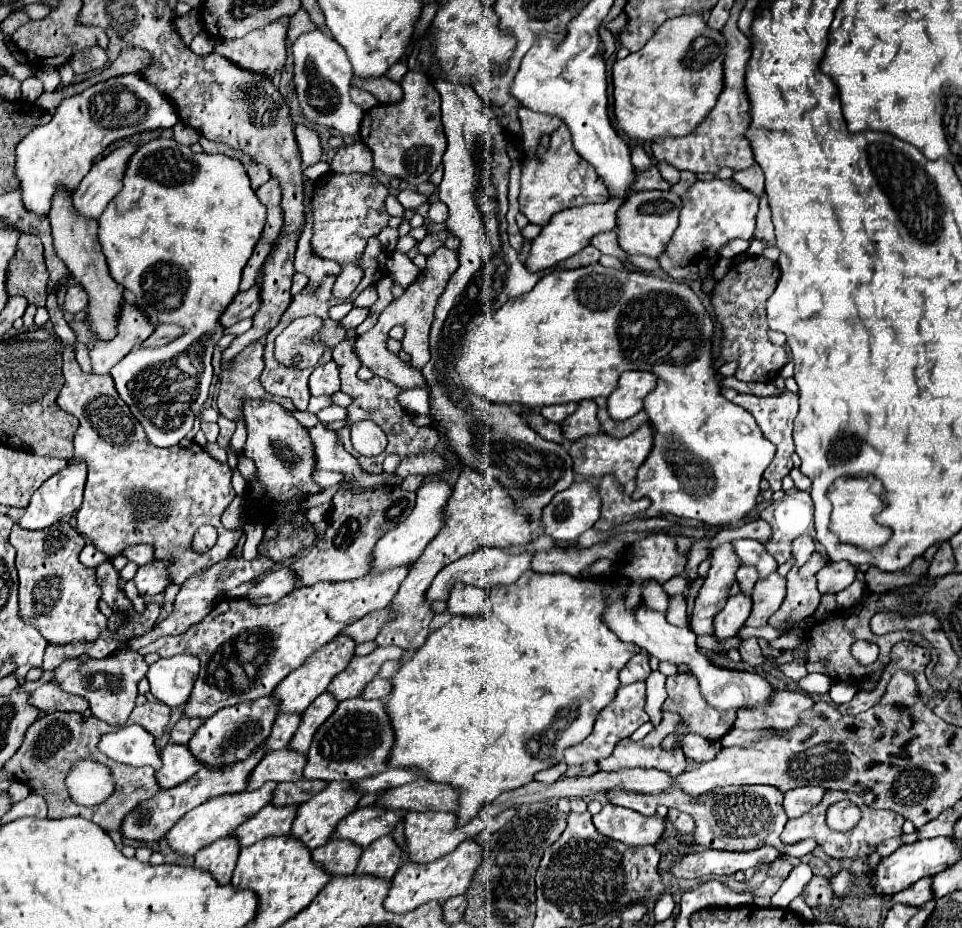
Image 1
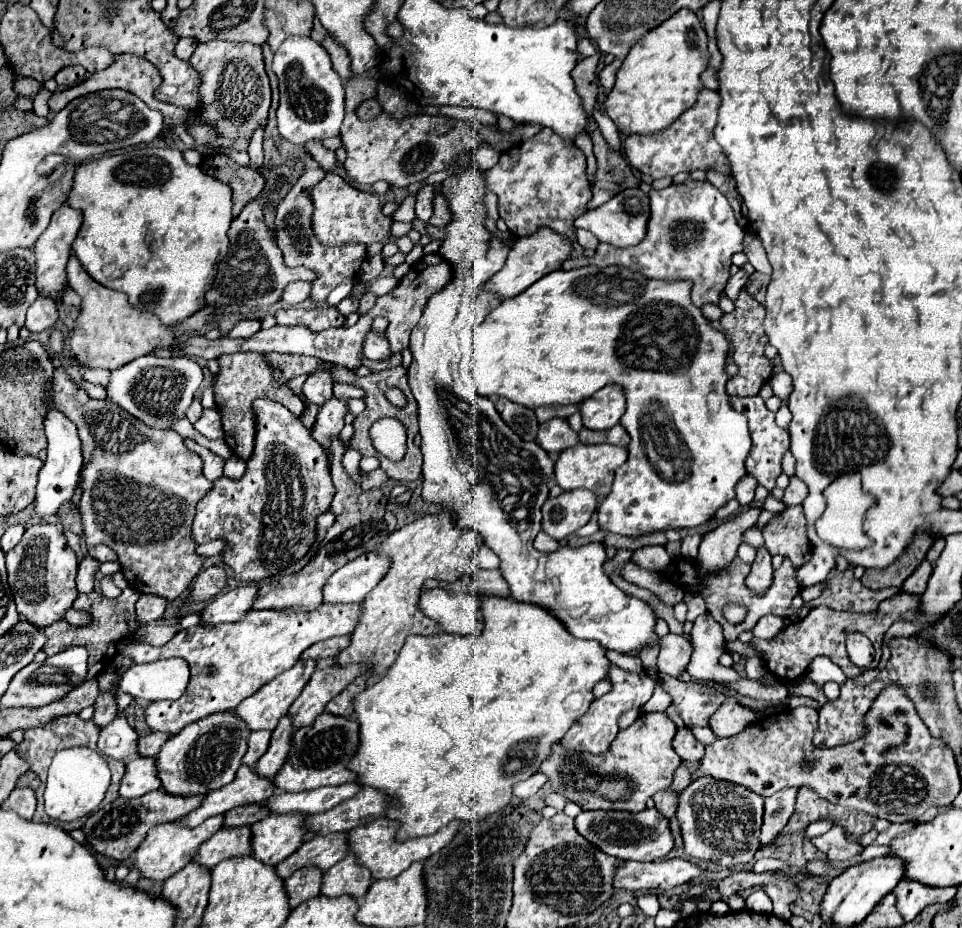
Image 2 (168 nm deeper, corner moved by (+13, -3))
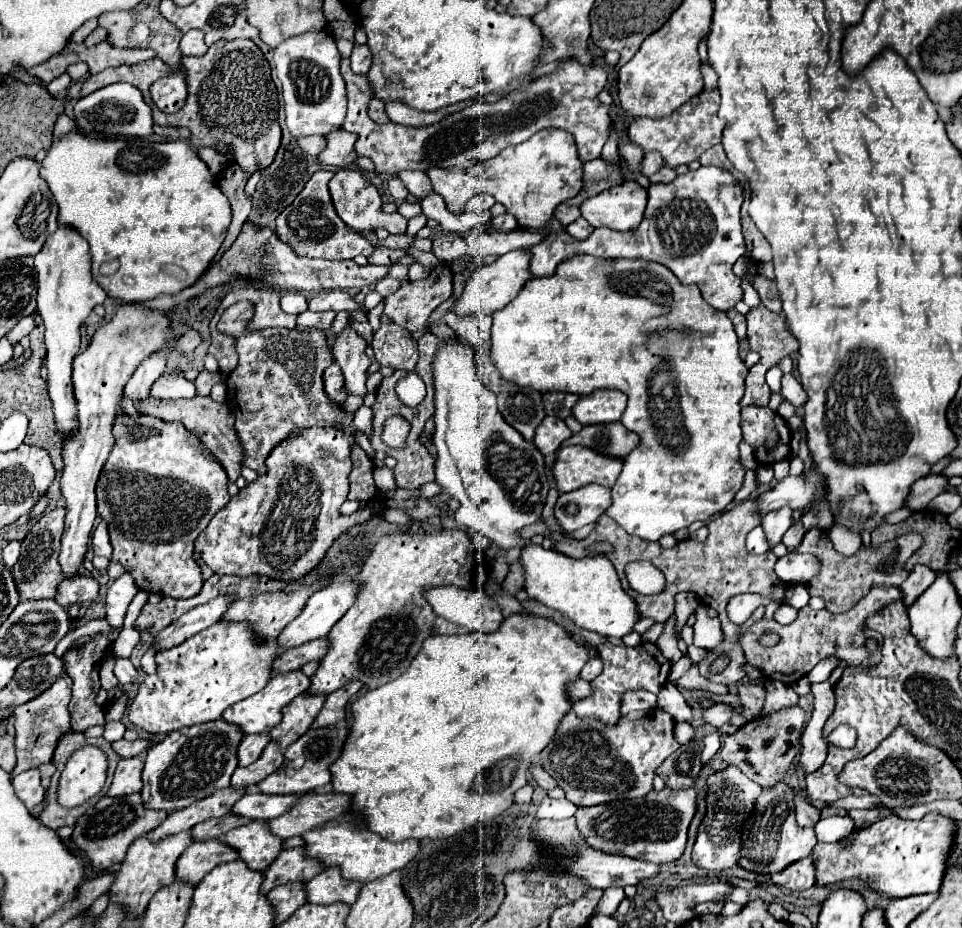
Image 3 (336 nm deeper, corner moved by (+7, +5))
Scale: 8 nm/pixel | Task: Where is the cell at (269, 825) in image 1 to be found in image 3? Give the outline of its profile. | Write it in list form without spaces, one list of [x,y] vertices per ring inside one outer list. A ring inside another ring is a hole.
[[[194,840],[176,864],[176,876],[190,884],[198,884],[214,866],[236,858],[238,852],[222,844],[222,840]]]

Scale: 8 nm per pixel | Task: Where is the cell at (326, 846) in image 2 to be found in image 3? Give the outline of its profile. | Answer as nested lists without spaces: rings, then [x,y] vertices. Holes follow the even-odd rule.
[[[302,846],[282,850],[280,856],[270,864],[270,868],[264,872],[264,882],[262,882],[262,892],[270,892],[274,886],[284,884],[284,882],[308,882],[312,880],[322,868],[314,864],[314,860],[306,860],[302,856]]]

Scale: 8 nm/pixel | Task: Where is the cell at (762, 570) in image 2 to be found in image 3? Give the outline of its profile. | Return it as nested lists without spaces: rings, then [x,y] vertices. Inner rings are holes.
[[[778,508],[778,510],[772,510],[768,512],[764,518],[762,518],[762,528],[766,532],[766,540],[770,544],[770,550],[780,544],[782,540],[782,534],[788,530],[788,526],[792,524],[792,510],[790,508]]]

